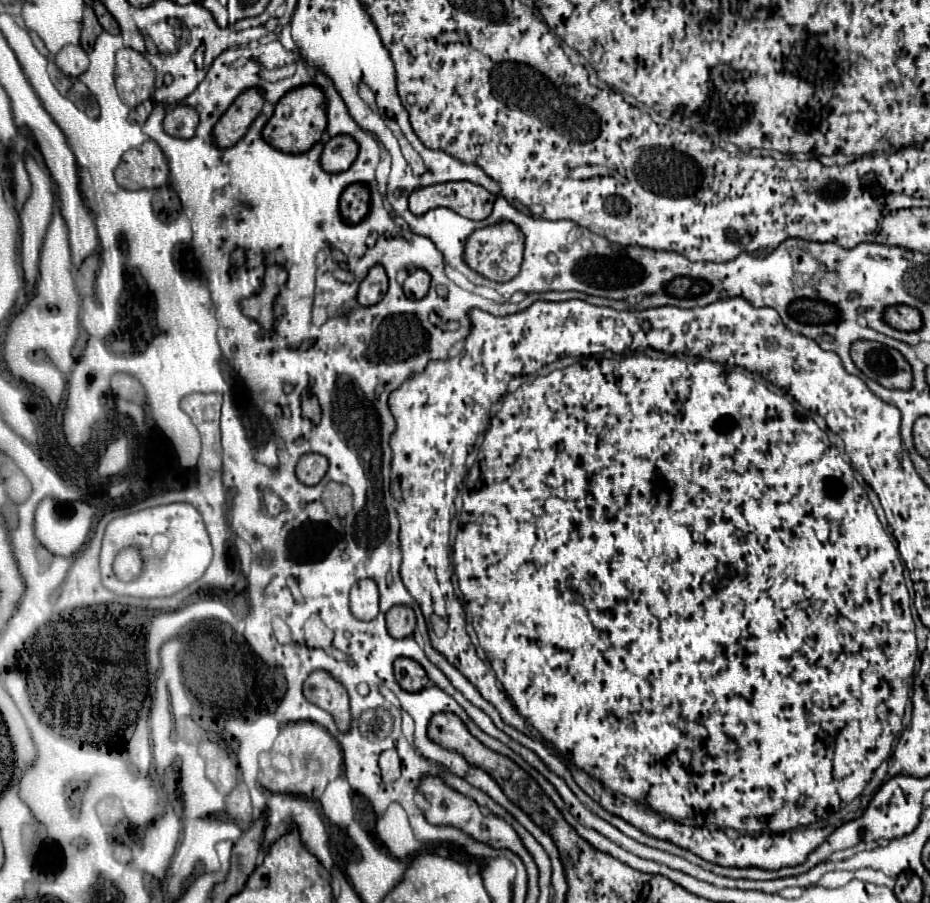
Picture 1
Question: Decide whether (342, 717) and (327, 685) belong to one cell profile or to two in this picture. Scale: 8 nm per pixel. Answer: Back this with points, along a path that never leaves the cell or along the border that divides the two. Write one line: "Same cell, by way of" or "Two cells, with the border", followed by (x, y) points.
Same cell, by way of (335, 696)

